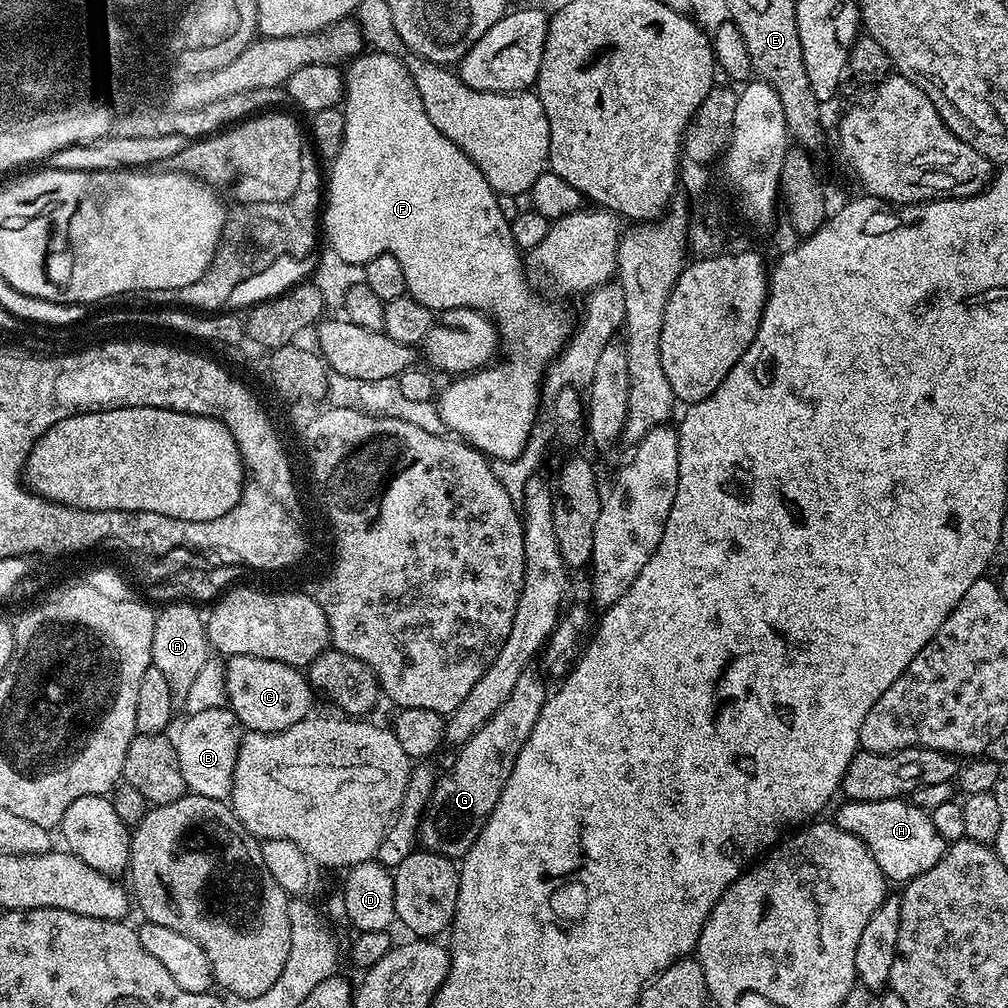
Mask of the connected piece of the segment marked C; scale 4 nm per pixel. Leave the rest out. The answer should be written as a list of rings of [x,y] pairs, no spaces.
[[[229,656],[224,664],[227,707],[248,732],[281,732],[313,711],[313,685],[299,668],[257,656]]]

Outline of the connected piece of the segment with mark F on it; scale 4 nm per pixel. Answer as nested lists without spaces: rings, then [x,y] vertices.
[[[372,50],[357,56],[347,68],[342,150],[331,161],[332,177],[326,180],[326,203],[322,208],[322,232],[328,235],[327,247],[351,264],[367,262],[378,254],[394,254],[402,262],[402,274],[406,274],[407,295],[422,302],[422,306],[433,310],[474,308],[491,317],[501,337],[520,328],[520,348],[532,356],[532,364],[536,360],[557,359],[569,340],[567,318],[554,305],[532,293],[520,265],[521,249],[511,236],[510,220],[500,209],[498,193],[468,155],[430,122],[407,63],[400,56]]]

